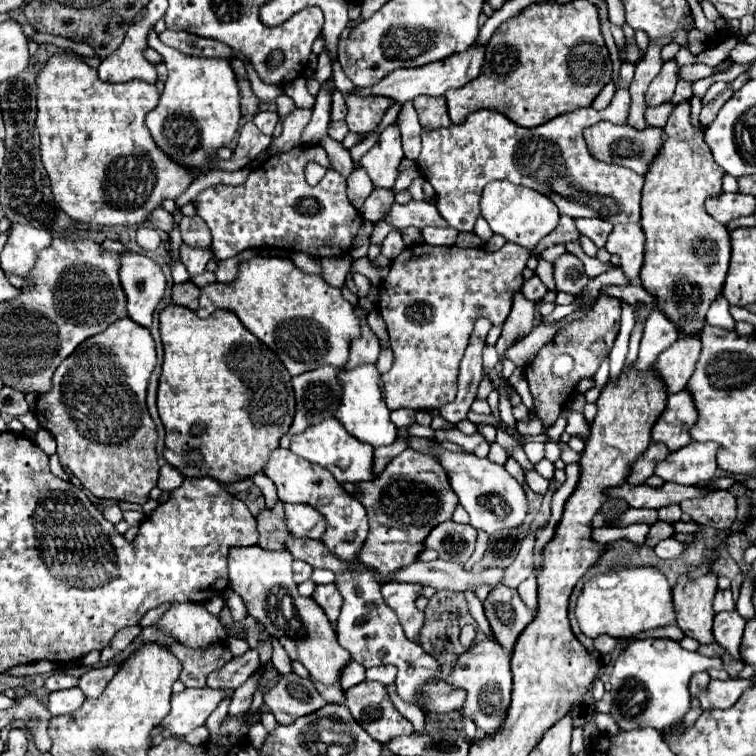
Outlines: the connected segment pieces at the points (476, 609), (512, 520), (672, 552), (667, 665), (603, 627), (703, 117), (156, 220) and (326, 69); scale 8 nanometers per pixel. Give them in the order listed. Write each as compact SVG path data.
M465 590L463 594L468 603L470 615L476 620L480 631L484 634L489 634L491 629L484 613L483 602L475 596L472 590Z
M402 430L402 436L410 438L410 448L418 448L420 452L434 452L438 460L446 466L452 490L456 492L460 504L466 508L470 514L470 524L476 530L484 530L486 534L504 530L504 528L516 528L524 522L524 516L528 514L528 498L524 486L508 474L508 470L500 464L490 462L488 458L478 458L476 454L470 452L450 452L450 450L432 450L430 442L424 438L414 438L406 430Z
M666 538L666 540L658 542L656 548L654 548L656 556L664 558L664 560L666 558L678 558L682 554L682 550L684 550L684 544L678 542L678 540L674 540L674 538Z
M640 638L632 640L616 658L610 684L612 684L612 716L622 730L634 728L670 728L686 712L690 712L690 692L688 682L692 674L722 668L720 656L702 656L700 652L690 652L670 638Z
M636 566L618 572L598 574L590 578L576 602L576 618L586 636L600 634L634 638L640 632L650 632L676 622L676 610L666 576L656 566Z
M728 88L728 90L720 92L712 102L704 104L704 106L702 106L702 112L700 112L700 122L702 122L704 126L708 126L708 124L710 124L710 120L714 120L714 116L720 112L722 104L726 104L726 100L728 100L730 96L732 96L732 90Z
M158 208L158 212L154 212L154 216L150 216L150 222L152 222L156 228L164 230L166 234L170 234L170 232L174 230L174 218L172 218L172 214L170 214L168 210L164 210L164 208Z
M322 52L322 54L318 56L318 66L316 66L312 78L314 78L318 84L324 84L330 76L332 76L332 62L330 62L330 56L328 56L326 52Z

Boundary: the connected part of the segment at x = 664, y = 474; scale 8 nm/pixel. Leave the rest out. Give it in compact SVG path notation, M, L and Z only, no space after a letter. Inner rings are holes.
M690 442L678 452L656 466L654 474L666 482L676 482L684 486L696 486L710 482L716 476L716 454L720 444L716 442Z

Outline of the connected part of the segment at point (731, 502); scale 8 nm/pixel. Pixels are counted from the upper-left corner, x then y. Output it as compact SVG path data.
M718 490L710 496L686 500L680 504L696 524L706 524L716 530L726 530L736 520L736 498L728 490Z

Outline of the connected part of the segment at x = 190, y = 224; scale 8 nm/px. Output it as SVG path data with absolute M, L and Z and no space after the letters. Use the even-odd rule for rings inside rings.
M184 216L180 222L180 234L182 234L182 242L192 248L208 248L212 242L206 222L198 216L192 216L192 218Z

